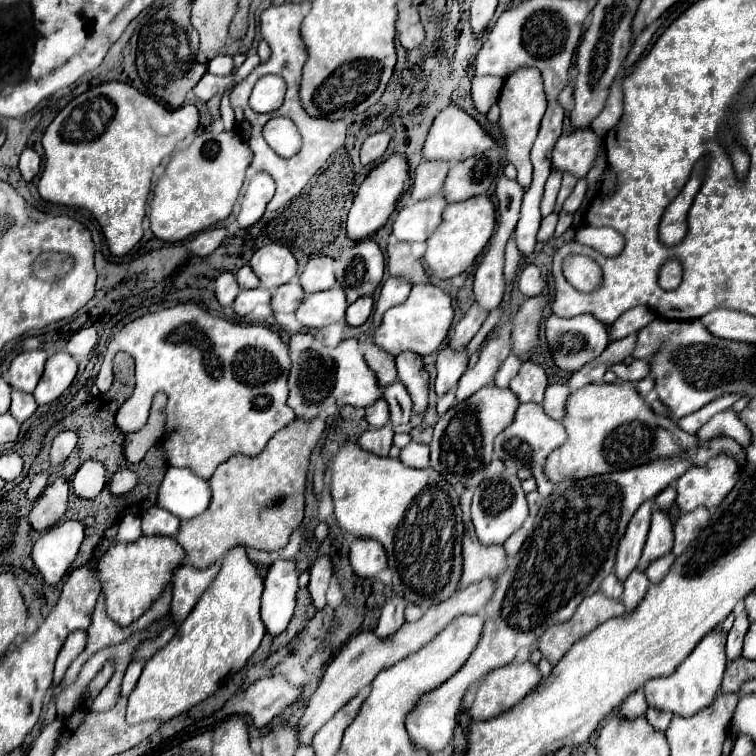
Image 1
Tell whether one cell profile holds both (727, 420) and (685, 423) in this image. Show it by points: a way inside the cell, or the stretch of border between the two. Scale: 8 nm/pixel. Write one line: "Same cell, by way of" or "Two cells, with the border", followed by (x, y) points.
Two cells, with the border (696, 434), (700, 430), (700, 427), (702, 427), (702, 425), (705, 425), (713, 416), (716, 416), (718, 413), (721, 413), (726, 409), (731, 409)

